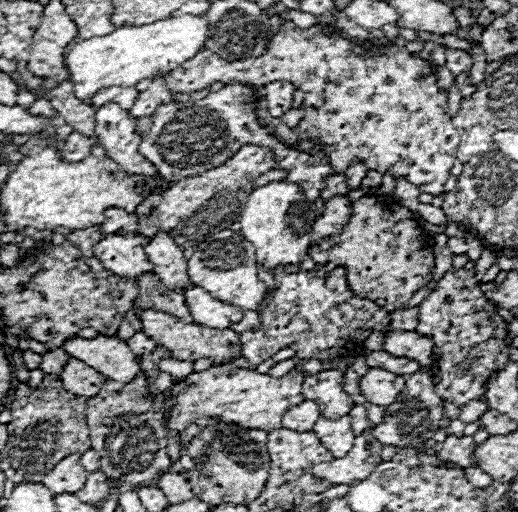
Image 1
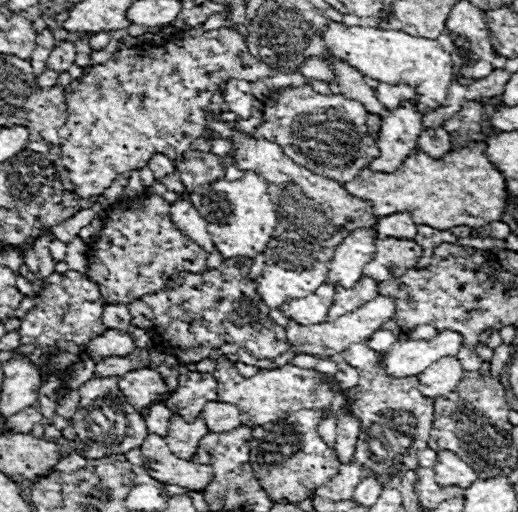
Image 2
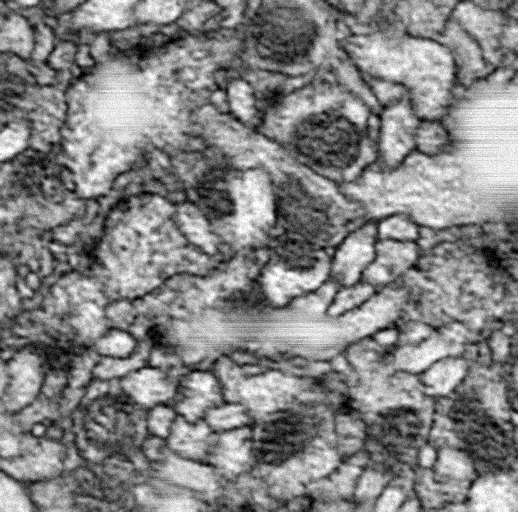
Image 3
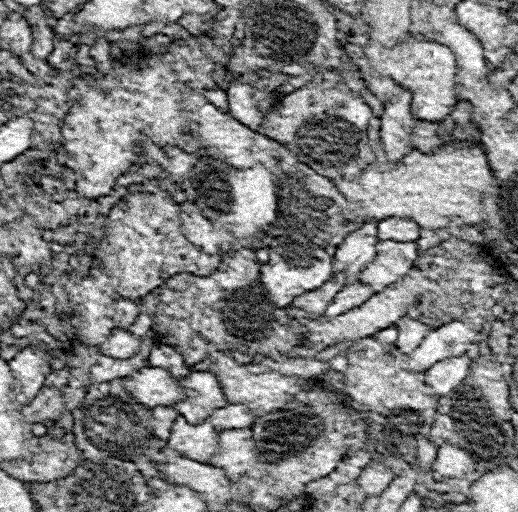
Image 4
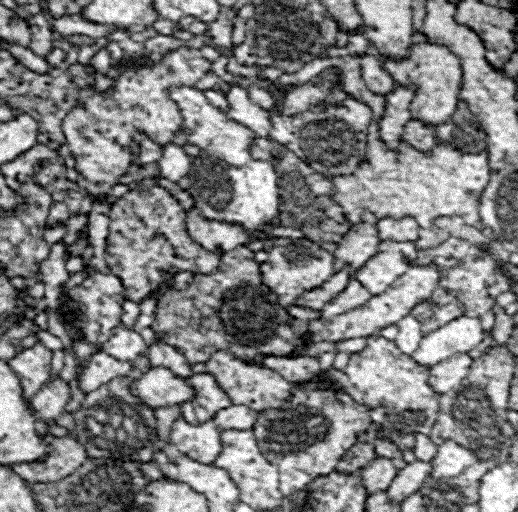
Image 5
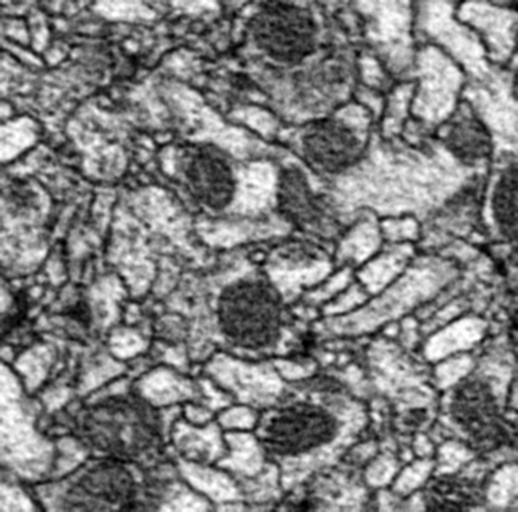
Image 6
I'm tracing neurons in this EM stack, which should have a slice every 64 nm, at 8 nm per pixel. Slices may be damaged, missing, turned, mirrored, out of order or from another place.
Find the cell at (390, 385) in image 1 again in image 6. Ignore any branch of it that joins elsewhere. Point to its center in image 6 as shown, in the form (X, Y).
(164, 386)

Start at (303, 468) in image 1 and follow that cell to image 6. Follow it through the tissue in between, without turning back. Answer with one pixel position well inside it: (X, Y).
(247, 460)

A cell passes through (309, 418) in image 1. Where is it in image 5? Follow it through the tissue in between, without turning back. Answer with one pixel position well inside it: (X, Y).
(238, 417)

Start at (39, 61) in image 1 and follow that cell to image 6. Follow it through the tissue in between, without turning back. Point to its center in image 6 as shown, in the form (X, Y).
(499, 25)

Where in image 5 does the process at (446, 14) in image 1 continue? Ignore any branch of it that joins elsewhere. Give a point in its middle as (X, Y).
(128, 3)

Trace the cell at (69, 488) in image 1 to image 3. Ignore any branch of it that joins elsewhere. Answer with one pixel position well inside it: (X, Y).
(451, 465)

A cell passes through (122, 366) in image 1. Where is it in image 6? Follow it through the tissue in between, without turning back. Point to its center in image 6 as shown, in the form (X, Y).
(467, 332)

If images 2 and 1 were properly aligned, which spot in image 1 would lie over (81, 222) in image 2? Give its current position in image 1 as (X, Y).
(436, 222)

